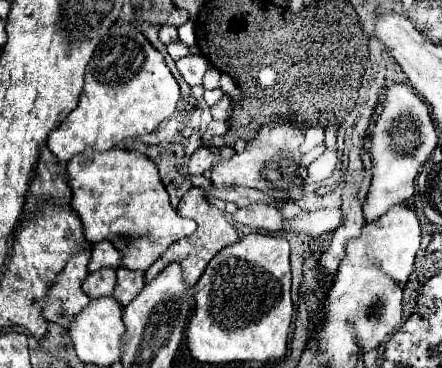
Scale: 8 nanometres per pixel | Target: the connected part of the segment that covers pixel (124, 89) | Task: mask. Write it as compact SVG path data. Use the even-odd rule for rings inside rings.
M116 24L110 28L108 36L102 38L100 46L94 50L92 60L88 62L84 94L80 98L82 102L68 114L68 118L56 130L50 132L48 148L60 162L68 162L72 156L84 152L86 148L94 148L96 152L108 152L126 138L144 136L158 128L162 120L168 120L174 114L178 98L178 82L164 64L164 56L132 24Z

